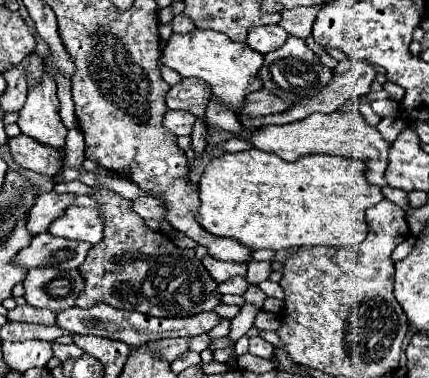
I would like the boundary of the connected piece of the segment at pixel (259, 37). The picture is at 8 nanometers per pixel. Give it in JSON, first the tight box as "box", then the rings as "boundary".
{"box":[246,26,288,54],"boundary":[[[254,26],[248,30],[248,40],[246,44],[260,52],[260,54],[268,54],[272,50],[278,50],[284,42],[286,42],[288,34],[286,30],[282,30],[282,26]]]}

